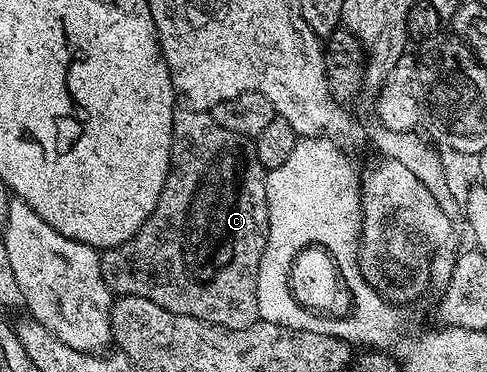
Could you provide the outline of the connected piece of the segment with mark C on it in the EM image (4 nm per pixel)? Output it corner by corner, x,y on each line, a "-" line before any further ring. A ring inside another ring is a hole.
189,108
175,109
174,123
172,124
170,171
164,180
160,200
156,200
156,208
152,208
148,220
144,220
144,224
136,232
136,236
131,242
125,242
119,246
113,246
110,250
101,251
102,275
107,286
115,295
140,296
144,300
152,300
152,304
160,304
160,308
168,308
168,312
173,314
192,316
196,320
211,322
214,326
227,326
230,330
248,328
253,322
259,321
258,305
256,304
256,280
260,268
260,256
264,256
264,244
270,223
270,213
266,203
267,173
256,156
251,139
240,136
236,132
228,132
228,128
220,128
220,124
216,124
213,113

